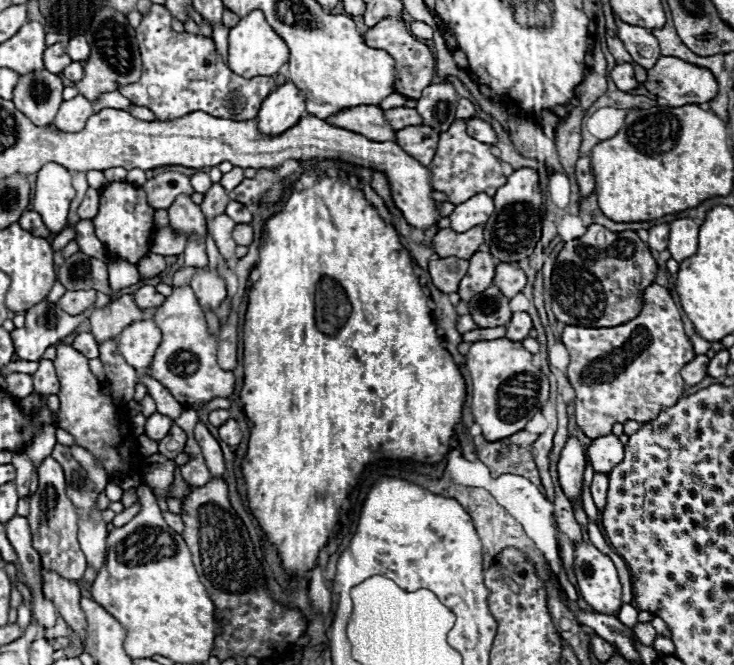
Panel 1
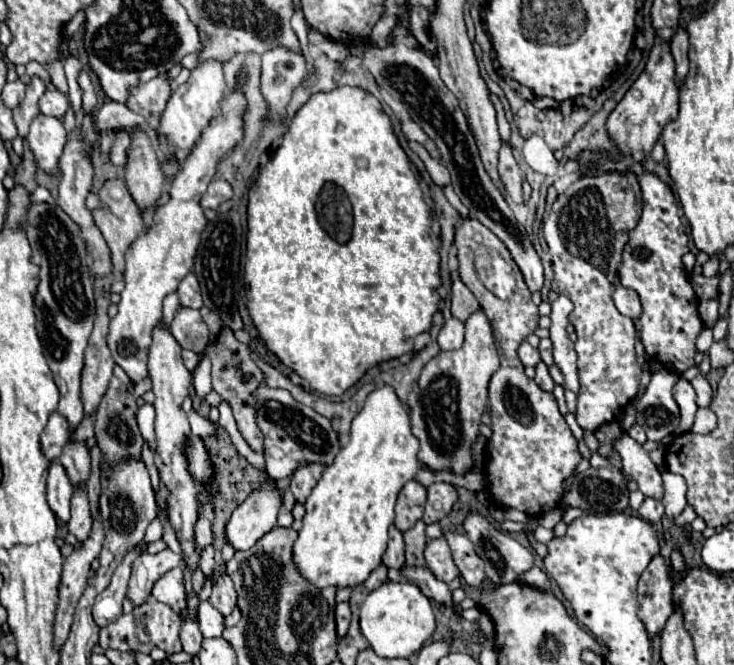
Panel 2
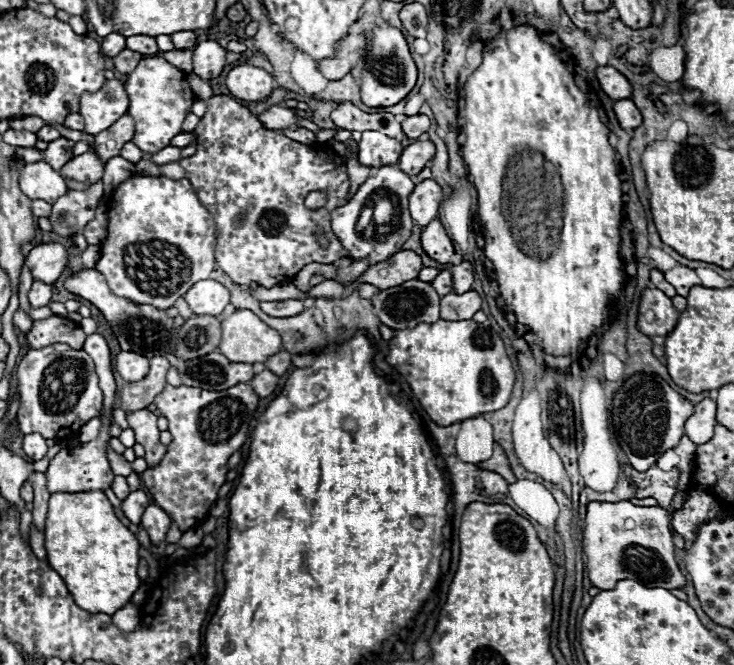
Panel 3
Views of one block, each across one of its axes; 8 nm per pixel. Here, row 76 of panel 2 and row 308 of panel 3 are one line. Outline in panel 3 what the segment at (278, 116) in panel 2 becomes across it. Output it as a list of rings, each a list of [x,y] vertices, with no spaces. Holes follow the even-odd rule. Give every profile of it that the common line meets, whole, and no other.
[[[280,300],[280,302],[260,302],[260,308],[264,312],[270,312],[270,316],[294,316],[294,312],[302,312],[304,304],[302,300]]]

